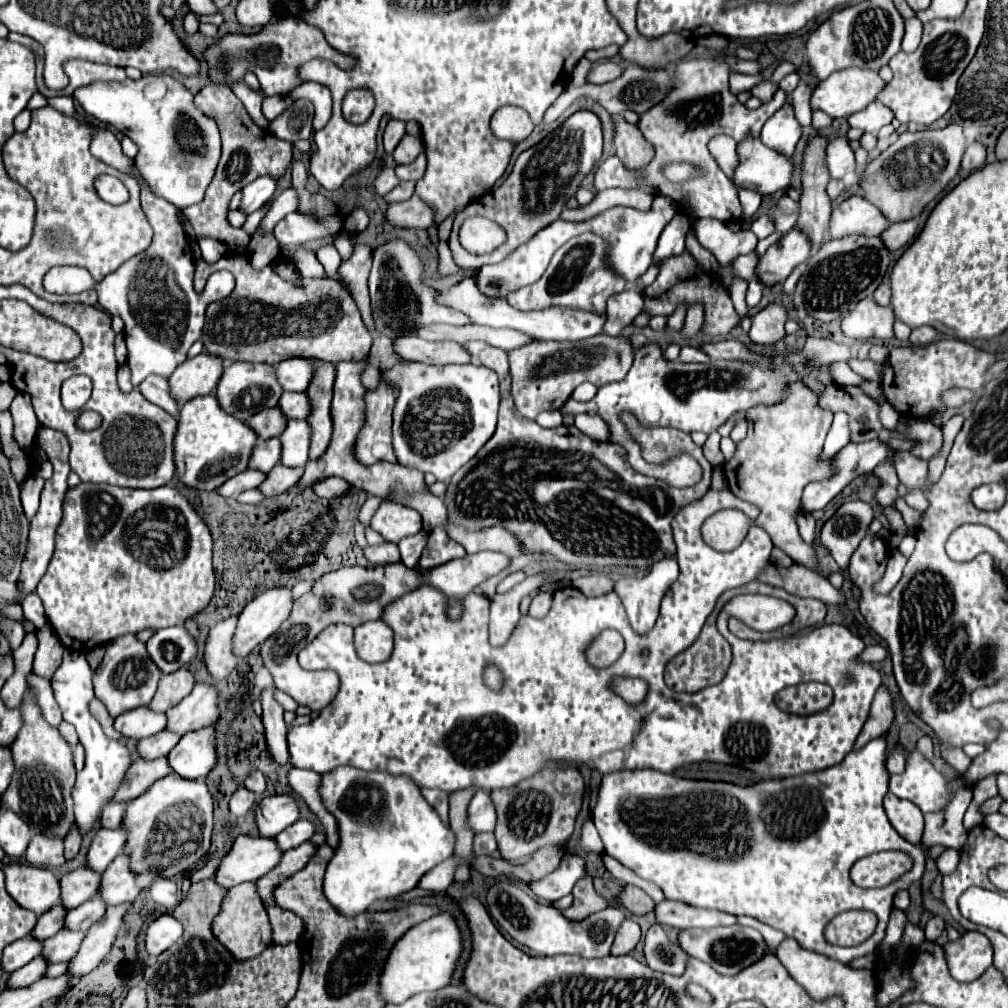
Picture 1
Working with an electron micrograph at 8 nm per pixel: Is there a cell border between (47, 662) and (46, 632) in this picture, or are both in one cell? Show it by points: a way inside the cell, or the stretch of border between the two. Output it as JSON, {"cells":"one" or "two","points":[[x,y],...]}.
{"cells":"one","points":[[46,647]]}

